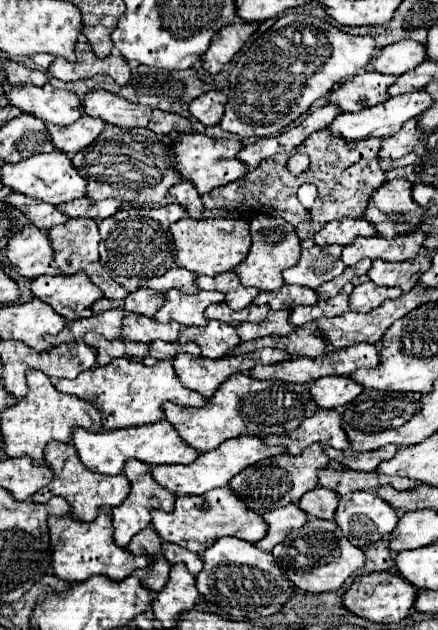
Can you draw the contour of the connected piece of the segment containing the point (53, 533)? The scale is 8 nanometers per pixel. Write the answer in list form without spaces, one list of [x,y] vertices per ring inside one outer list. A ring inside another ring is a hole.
[[[100,509],[98,517],[90,523],[78,523],[70,515],[66,517],[52,517],[48,519],[48,535],[52,543],[52,569],[54,575],[68,581],[84,581],[92,575],[106,575],[114,581],[120,581],[128,577],[132,571],[148,567],[148,557],[136,557],[130,555],[126,549],[120,549],[114,545],[112,539],[112,515],[110,509]]]

